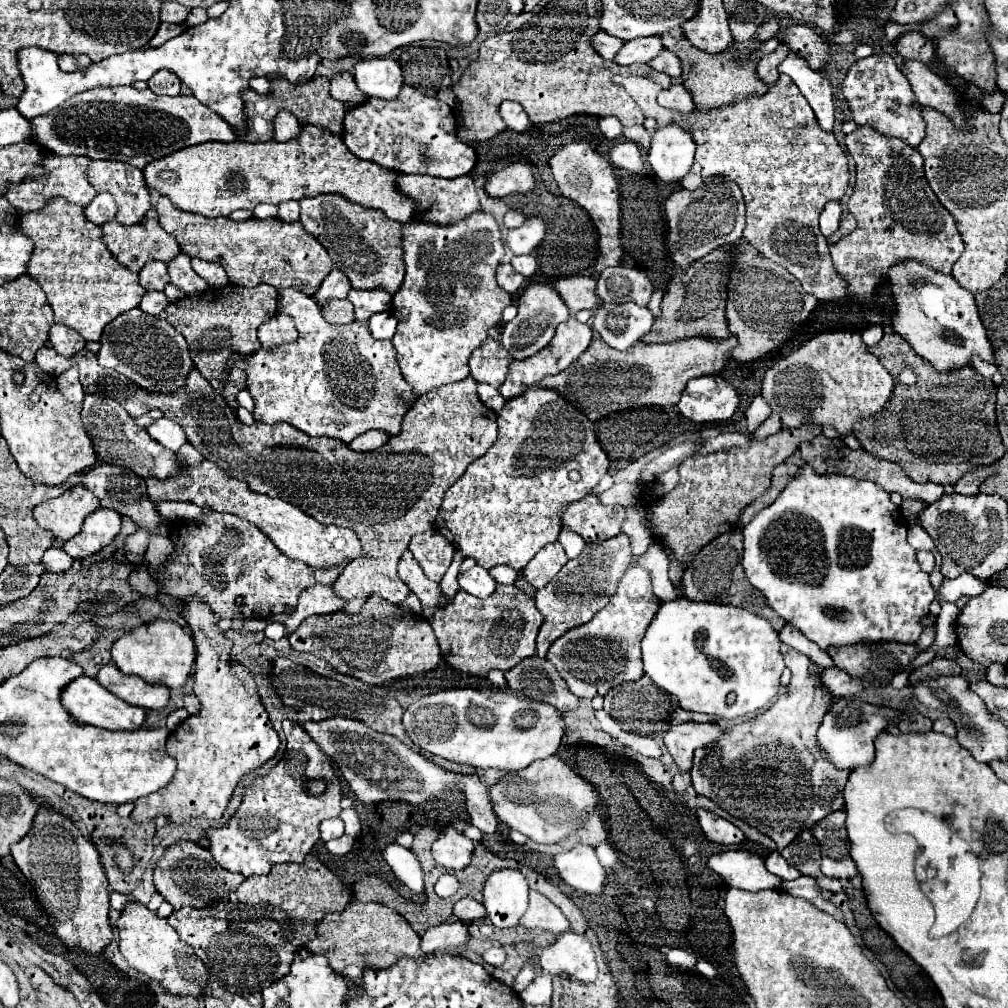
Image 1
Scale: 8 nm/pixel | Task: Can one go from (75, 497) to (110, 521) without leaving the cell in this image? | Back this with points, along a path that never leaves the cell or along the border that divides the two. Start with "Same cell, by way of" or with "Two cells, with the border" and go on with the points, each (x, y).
Two cells, with the border (64, 544), (68, 540), (71, 540), (74, 536), (79, 535), (84, 520), (92, 512), (94, 512), (94, 510), (97, 510), (100, 507)

